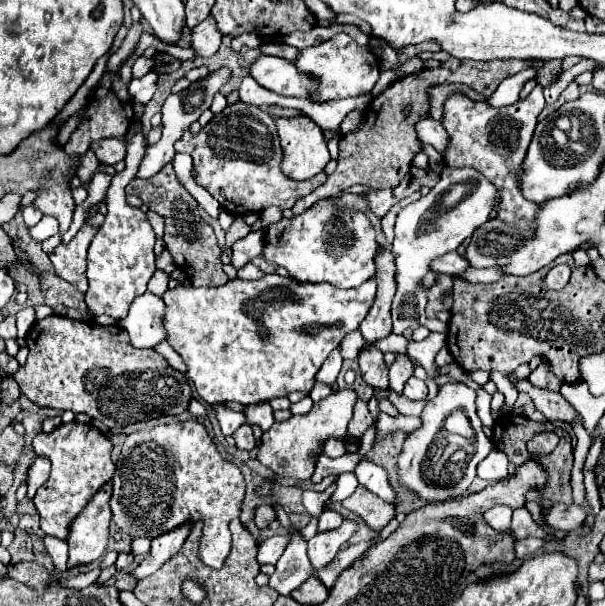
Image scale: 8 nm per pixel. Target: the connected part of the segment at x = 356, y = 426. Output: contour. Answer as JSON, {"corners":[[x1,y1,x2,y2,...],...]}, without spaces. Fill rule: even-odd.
{"corners":[[357,401,355,403,355,411,353,411,353,419,351,419,351,425,347,429,347,437,353,437,353,439,361,439,363,433,371,427,373,419,367,411,367,403,365,401]]}

